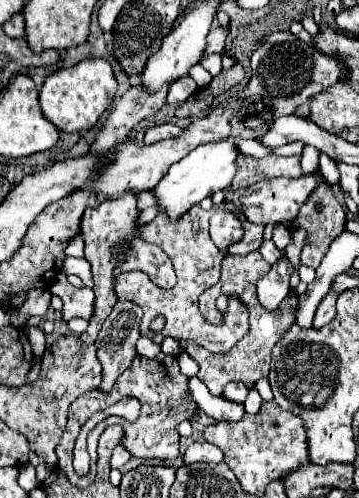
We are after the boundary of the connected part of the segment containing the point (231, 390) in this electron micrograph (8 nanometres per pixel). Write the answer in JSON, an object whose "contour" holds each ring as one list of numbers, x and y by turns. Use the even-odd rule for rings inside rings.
{"contour":[[242,382,228,384,228,386,224,388,224,392,222,392,222,396,224,396,226,400,232,400,232,402,244,402,244,400,246,400,246,394,248,394,248,390,246,390,246,386,244,386]]}

